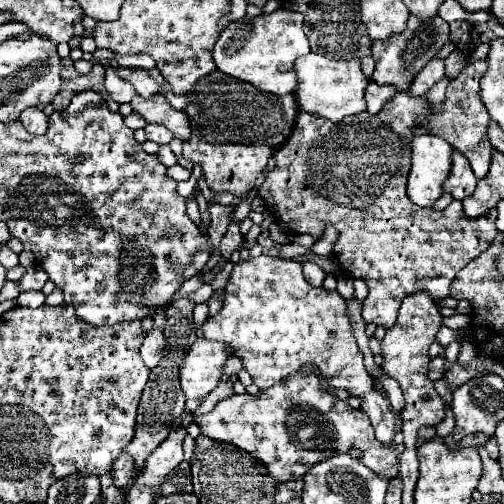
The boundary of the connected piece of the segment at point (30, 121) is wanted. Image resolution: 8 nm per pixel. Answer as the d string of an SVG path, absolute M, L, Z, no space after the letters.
M26 108L26 112L20 114L20 120L32 134L42 134L48 128L48 118L40 108Z

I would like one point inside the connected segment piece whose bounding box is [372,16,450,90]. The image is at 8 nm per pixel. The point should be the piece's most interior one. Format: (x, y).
(412, 48)

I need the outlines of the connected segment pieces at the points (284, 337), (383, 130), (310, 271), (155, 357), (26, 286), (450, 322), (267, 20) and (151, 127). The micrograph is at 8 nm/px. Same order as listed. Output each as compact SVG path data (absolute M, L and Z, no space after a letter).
M264 254L258 258L250 258L246 262L240 260L238 264L234 264L234 270L228 278L224 292L226 292L226 298L224 298L222 310L216 316L210 316L206 320L204 336L210 340L220 340L228 344L234 350L234 354L242 358L244 368L254 378L256 386L266 390L272 384L286 378L288 374L294 374L302 364L316 364L322 376L334 388L344 388L346 392L350 392L350 396L356 396L362 400L360 408L370 418L370 424L376 432L376 440L382 444L394 444L396 414L386 394L378 390L374 378L364 368L362 352L356 346L350 320L346 316L346 300L338 292L328 292L324 288L310 286L302 276L302 264L290 262L284 258L270 258Z
M398 92L398 94L382 108L382 112L378 112L376 116L372 116L372 114L368 114L368 112L360 112L358 116L348 116L348 118L344 118L344 120L338 122L338 124L334 124L334 122L330 122L330 120L326 120L326 118L320 118L320 116L310 116L308 112L300 112L298 118L296 118L294 132L292 132L290 140L286 140L286 144L282 144L282 148L276 148L276 150L274 150L276 166L274 166L272 172L268 172L266 180L262 182L262 192L260 192L260 196L266 200L266 206L276 214L276 218L282 220L282 222L284 222L292 232L296 232L296 234L310 234L310 236L314 236L314 238L320 238L322 232L324 232L324 228L326 228L326 224L334 224L334 226L336 226L336 230L338 230L338 234L340 234L340 236L338 236L338 242L336 242L336 246L334 246L334 256L336 256L336 260L338 260L340 266L342 266L344 270L348 270L354 278L356 278L356 276L362 278L362 280L366 282L368 290L370 290L368 296L366 296L366 300L362 302L362 318L364 318L366 322L374 322L374 324L380 324L380 326L384 326L384 328L390 328L390 326L394 324L402 300L404 300L406 296L418 292L418 290L428 292L434 300L448 298L448 296L450 296L450 284L452 284L452 280L454 280L454 274L458 274L472 258L476 258L478 254L482 254L482 252L490 246L490 242L494 240L494 236L496 236L496 232L498 232L498 230L496 230L496 210L492 210L492 212L488 212L486 216L480 216L480 218L476 218L476 220L470 220L470 218L464 216L464 212L462 212L462 202L458 202L458 200L452 200L452 204L450 204L446 210L442 210L442 212L438 212L438 210L434 210L434 208L418 208L416 204L412 204L412 202L408 200L408 196L406 196L406 176L408 176L408 170L410 170L410 142L412 142L412 136L414 136L414 134L412 134L412 128L416 126L418 120L422 120L422 116L428 116L426 98L412 98L412 96L408 96L406 92Z
M304 262L304 276L314 286L322 286L322 282L326 278L326 274L316 264L312 264L312 262Z
M152 328L140 348L140 356L148 368L154 368L160 362L160 350L164 348L162 328Z
M30 268L18 280L18 286L20 286L22 292L26 292L26 290L42 290L42 286L46 284L46 280L48 280L48 276L46 276L46 272L42 268Z
M454 314L454 316L448 316L442 320L444 326L448 328L454 328L454 330L466 330L470 326L470 316L464 316L464 314Z
M278 8L272 14L262 14L258 18L242 18L228 24L214 44L212 58L220 72L234 76L238 80L250 82L262 92L274 92L278 96L292 94L296 88L296 72L294 60L302 54L308 54L308 38L304 34L304 16L298 12L290 12Z
M148 124L144 128L144 132L146 132L146 138L152 140L152 142L156 142L156 144L168 144L174 138L174 134L170 134L170 130L166 130L160 124Z

